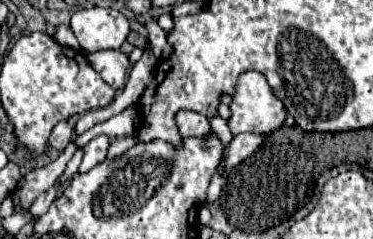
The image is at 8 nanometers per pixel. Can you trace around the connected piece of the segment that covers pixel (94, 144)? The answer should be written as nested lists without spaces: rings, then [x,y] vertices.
[[[99,135],[95,139],[91,139],[85,145],[85,155],[83,155],[83,163],[79,167],[79,173],[87,173],[91,171],[95,165],[103,163],[107,159],[107,137]]]

